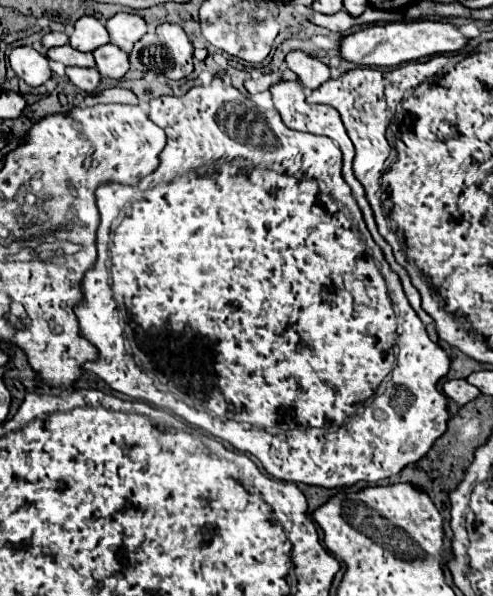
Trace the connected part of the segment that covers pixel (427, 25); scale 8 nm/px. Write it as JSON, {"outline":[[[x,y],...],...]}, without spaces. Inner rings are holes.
{"outline":[[[397,21],[397,23],[385,23],[385,25],[371,25],[357,33],[351,33],[341,39],[339,53],[341,59],[363,65],[363,67],[397,67],[401,63],[417,61],[423,57],[439,55],[439,53],[453,53],[463,49],[467,39],[447,21]]]}

